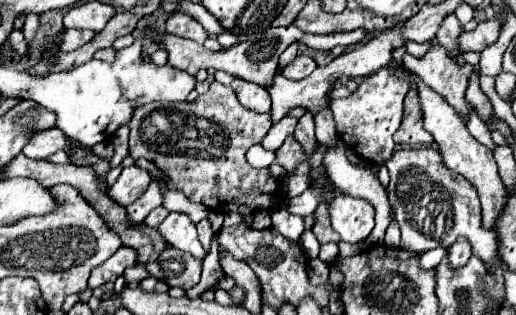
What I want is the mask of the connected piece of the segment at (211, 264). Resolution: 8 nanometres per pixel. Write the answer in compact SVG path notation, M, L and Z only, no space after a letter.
M215 234L210 246L210 253L202 262L202 273L200 282L187 291L189 299L198 298L206 290L213 288L215 283L224 276L219 263L218 234Z

